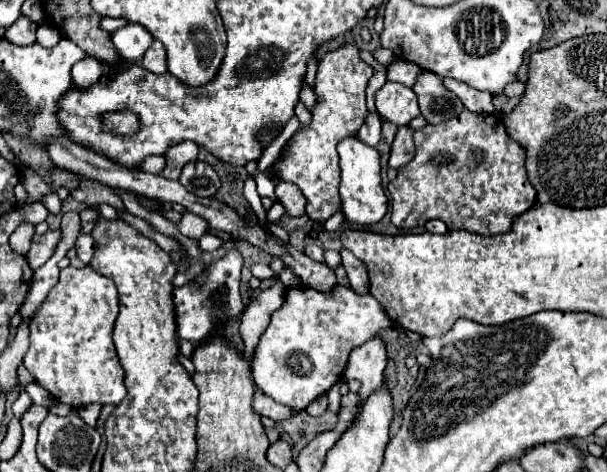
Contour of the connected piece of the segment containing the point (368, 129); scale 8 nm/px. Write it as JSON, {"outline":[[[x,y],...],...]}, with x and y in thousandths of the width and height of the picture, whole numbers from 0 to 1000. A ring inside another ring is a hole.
{"outline":[[[608,237],[601,250],[601,263],[595,267],[595,275],[588,280],[588,288],[608,305],[608,309],[621,309],[624,288],[628,288],[628,246],[621,237]]]}

